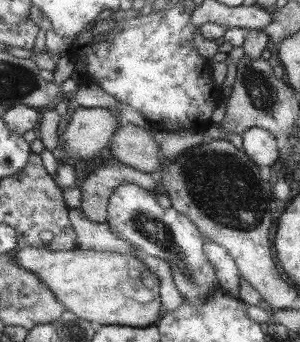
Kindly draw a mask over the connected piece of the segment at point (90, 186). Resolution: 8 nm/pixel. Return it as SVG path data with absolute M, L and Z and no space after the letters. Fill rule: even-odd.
M112 160L108 161L107 164L97 167L77 186L80 191L80 204L77 208L90 222L104 223L107 199L116 186L130 182L143 190L160 192L158 179L158 174L142 172L122 163L114 164Z

